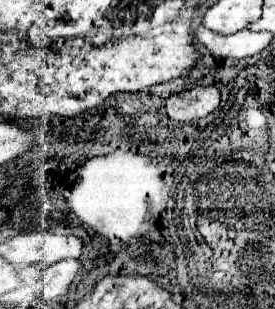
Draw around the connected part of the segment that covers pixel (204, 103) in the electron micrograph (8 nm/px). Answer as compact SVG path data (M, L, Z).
M213 85L193 87L189 91L173 93L165 101L167 115L173 121L181 121L181 123L207 117L217 107L219 107L219 89Z

